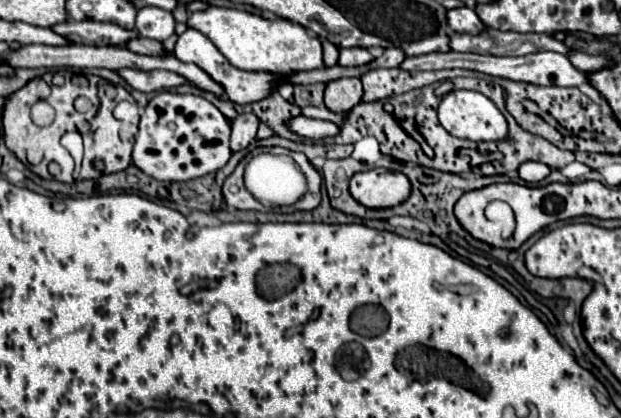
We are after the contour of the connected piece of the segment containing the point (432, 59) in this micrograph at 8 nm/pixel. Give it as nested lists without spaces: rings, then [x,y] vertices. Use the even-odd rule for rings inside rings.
[[[427,53],[427,55],[419,55],[419,57],[407,57],[407,61],[403,61],[401,69],[407,71],[423,71],[423,69],[455,69],[455,67],[463,67],[463,69],[471,69],[471,71],[479,71],[479,73],[487,73],[487,75],[495,75],[495,77],[505,77],[511,81],[523,81],[523,83],[533,83],[533,85],[559,85],[559,87],[581,87],[581,85],[589,85],[589,75],[575,69],[573,63],[559,55],[559,53],[531,53],[527,57],[487,57],[487,55],[475,55],[475,53]]]

